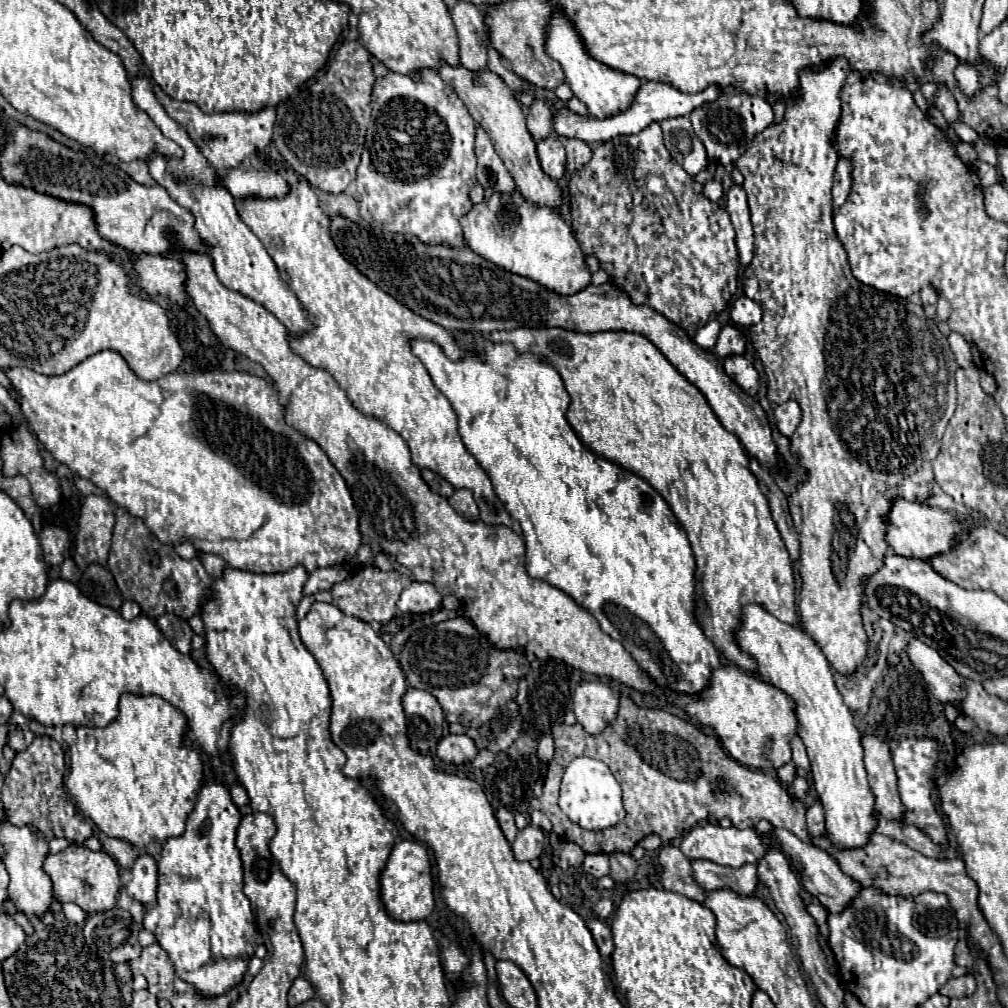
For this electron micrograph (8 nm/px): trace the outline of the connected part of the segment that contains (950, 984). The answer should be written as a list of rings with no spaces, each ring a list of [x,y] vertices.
[[[964,975],[964,977],[956,977],[956,979],[948,979],[942,987],[940,987],[940,995],[946,997],[968,997],[972,995],[976,989],[976,981],[972,975]]]

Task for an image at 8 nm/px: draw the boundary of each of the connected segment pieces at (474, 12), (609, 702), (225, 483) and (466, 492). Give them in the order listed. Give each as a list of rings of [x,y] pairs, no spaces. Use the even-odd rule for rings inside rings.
[[[458,1],[458,5],[450,11],[454,25],[458,29],[460,39],[460,59],[462,65],[472,73],[486,71],[488,55],[486,55],[486,27],[482,11],[466,1]]]
[[[602,679],[582,681],[574,691],[576,721],[590,733],[598,735],[618,711],[618,693]]]
[[[100,351],[70,371],[62,375],[42,375],[32,369],[24,367],[8,367],[4,369],[6,377],[10,379],[14,399],[20,405],[22,415],[26,417],[32,433],[38,437],[38,441],[44,445],[44,449],[50,451],[50,455],[64,463],[72,473],[80,475],[82,479],[92,481],[96,487],[108,493],[108,497],[118,503],[120,507],[128,509],[130,515],[142,517],[148,523],[148,529],[166,545],[178,545],[182,541],[188,541],[196,547],[196,551],[214,553],[226,561],[232,569],[250,571],[250,573],[286,573],[288,569],[302,565],[308,573],[322,567],[332,567],[344,561],[350,561],[356,551],[362,547],[362,533],[358,527],[358,513],[352,501],[352,495],[346,487],[346,481],[342,475],[334,469],[328,455],[314,443],[308,441],[302,433],[298,433],[294,427],[288,425],[288,445],[286,445],[286,419],[284,419],[284,407],[280,405],[278,391],[266,383],[264,379],[250,375],[246,371],[198,371],[198,373],[170,373],[160,377],[158,381],[142,381],[136,377],[136,373],[128,367],[124,357],[116,351]],[[252,405],[256,405],[256,443],[254,443],[254,413]]]
[[[456,489],[456,493],[454,493],[448,501],[450,501],[452,507],[454,507],[460,515],[464,515],[466,519],[478,519],[480,509],[478,509],[478,505],[476,505],[470,489]]]

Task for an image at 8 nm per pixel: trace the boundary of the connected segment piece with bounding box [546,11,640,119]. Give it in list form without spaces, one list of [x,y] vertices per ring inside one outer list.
[[[556,11],[548,23],[546,51],[552,59],[556,59],[562,65],[564,75],[566,75],[566,83],[570,85],[572,93],[588,107],[588,113],[592,117],[606,119],[606,117],[624,113],[632,105],[636,91],[640,89],[640,79],[634,75],[622,73],[622,71],[614,71],[614,69],[598,63],[596,59],[592,59],[586,53],[580,37],[576,35],[576,29],[572,27],[572,23],[568,23],[568,19],[560,11]]]

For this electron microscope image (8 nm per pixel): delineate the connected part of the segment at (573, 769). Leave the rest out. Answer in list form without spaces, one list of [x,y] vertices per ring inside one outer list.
[[[590,757],[574,759],[564,773],[560,787],[560,809],[566,817],[588,831],[604,831],[624,821],[626,811],[622,803],[622,787],[606,763]]]

